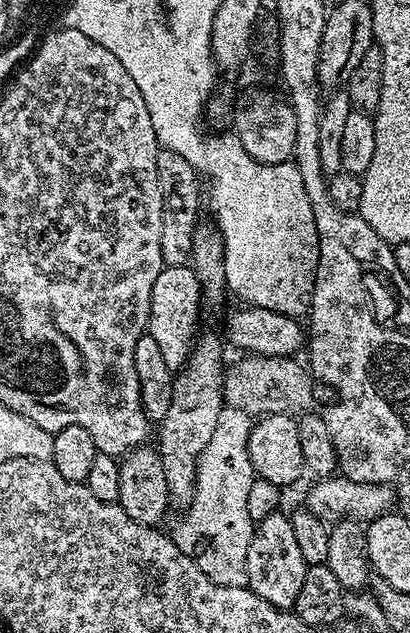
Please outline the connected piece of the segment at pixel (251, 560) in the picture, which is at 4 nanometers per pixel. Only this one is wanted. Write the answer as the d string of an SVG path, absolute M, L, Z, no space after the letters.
M277 510L269 514L268 517L255 525L250 550L246 550L246 574L248 575L247 587L252 589L258 598L270 602L270 606L291 609L298 598L298 589L302 587L302 578L306 578L308 563L302 558L302 550L298 546L298 541L294 539L294 526L287 515L283 516L283 511Z

